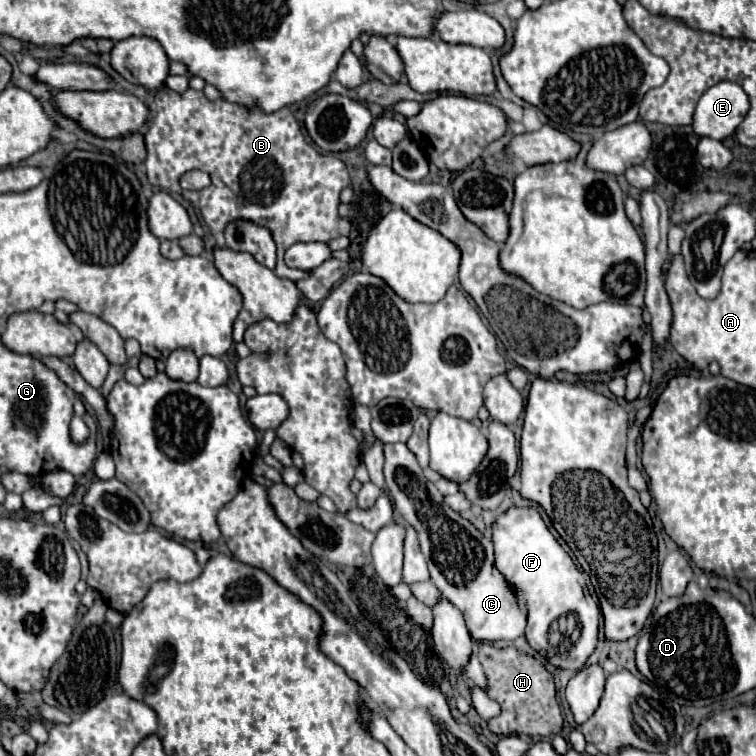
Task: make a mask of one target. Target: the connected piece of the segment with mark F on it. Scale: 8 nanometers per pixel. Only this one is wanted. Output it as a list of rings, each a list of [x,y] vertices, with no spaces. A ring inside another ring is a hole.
[[[510,506],[504,514],[500,514],[494,522],[494,550],[496,550],[496,568],[504,574],[508,584],[518,592],[520,602],[524,600],[528,612],[526,640],[528,644],[540,652],[550,664],[560,668],[580,670],[588,656],[594,652],[598,641],[599,618],[601,610],[586,588],[586,578],[576,568],[572,558],[564,552],[558,540],[550,534],[544,524],[540,512],[532,506]],[[562,614],[574,614],[582,624],[580,638],[566,654],[556,654],[556,650],[548,642],[548,626],[560,618]]]

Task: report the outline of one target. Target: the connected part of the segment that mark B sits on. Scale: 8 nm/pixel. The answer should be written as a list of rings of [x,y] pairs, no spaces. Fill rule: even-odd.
[[[168,86],[160,88],[156,94],[156,112],[148,120],[148,130],[144,134],[146,140],[146,174],[150,184],[160,186],[164,190],[180,192],[186,200],[190,200],[202,214],[206,226],[212,234],[224,232],[226,224],[236,218],[248,218],[260,226],[272,230],[276,246],[278,246],[278,264],[276,274],[288,280],[308,278],[310,272],[294,270],[284,264],[284,252],[296,242],[330,242],[338,236],[348,236],[352,226],[346,216],[338,214],[340,192],[350,184],[350,176],[346,164],[332,156],[318,152],[314,146],[306,142],[302,122],[290,112],[290,108],[282,108],[278,112],[266,114],[260,106],[246,108],[226,98],[208,100],[204,92],[188,88],[186,92],[174,92]],[[188,170],[204,170],[210,174],[212,184],[204,190],[190,192],[180,188],[180,176]]]

